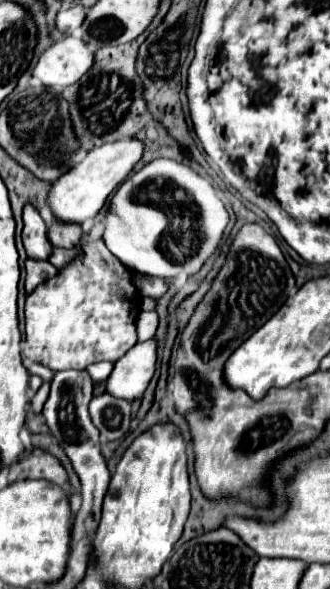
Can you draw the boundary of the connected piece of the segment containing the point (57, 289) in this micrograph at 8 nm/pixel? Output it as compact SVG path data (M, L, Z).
M81 242L83 252L59 274L45 284L39 284L33 294L27 296L25 302L25 342L23 354L33 362L39 362L53 372L59 370L85 370L93 362L109 360L117 362L131 346L137 344L135 318L139 314L137 308L137 290L131 284L133 272L127 270L103 244L97 242Z

